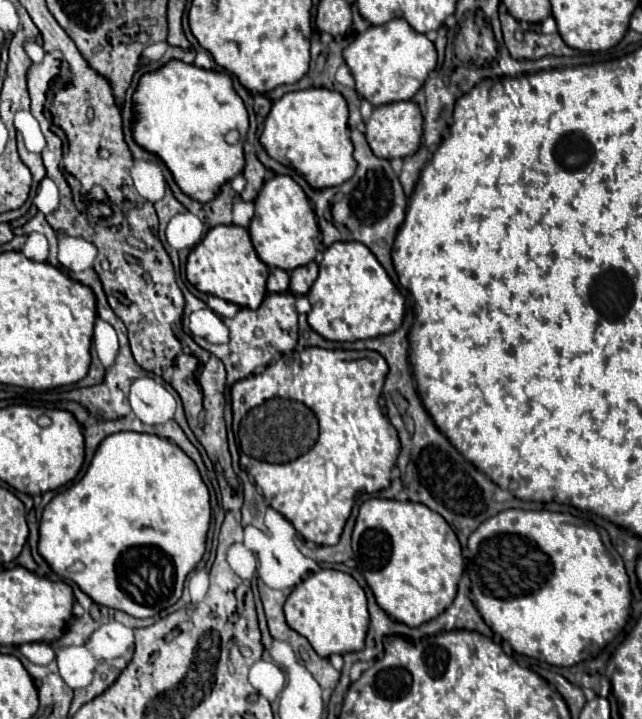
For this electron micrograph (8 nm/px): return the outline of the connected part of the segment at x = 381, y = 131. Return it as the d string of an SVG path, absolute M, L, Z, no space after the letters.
M396 101L396 103L374 107L372 117L366 121L366 139L376 157L382 157L382 159L408 157L408 155L416 153L416 149L420 147L422 125L424 125L424 119L422 119L422 113L416 103Z

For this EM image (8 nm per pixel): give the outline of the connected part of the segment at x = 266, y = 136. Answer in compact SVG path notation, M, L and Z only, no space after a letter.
M310 87L304 91L286 93L282 99L274 101L272 111L264 121L260 143L272 159L302 173L314 189L340 185L348 181L356 169L348 129L348 105L338 91Z

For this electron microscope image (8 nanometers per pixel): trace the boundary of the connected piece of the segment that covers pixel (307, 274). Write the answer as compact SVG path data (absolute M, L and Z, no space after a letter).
M316 261L290 271L290 293L306 295L316 277L318 277L318 263Z

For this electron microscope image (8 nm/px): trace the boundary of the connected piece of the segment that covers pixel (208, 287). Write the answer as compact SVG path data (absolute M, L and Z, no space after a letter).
M216 225L210 229L200 245L190 251L186 263L186 277L198 291L248 309L258 309L266 297L268 271L268 265L260 261L250 243L248 229L238 225Z

